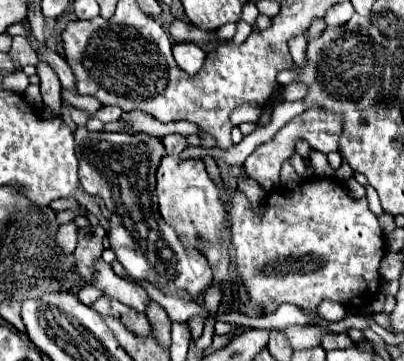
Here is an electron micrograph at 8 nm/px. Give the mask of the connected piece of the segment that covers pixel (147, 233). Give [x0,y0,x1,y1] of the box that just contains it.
[76,127,212,301]

